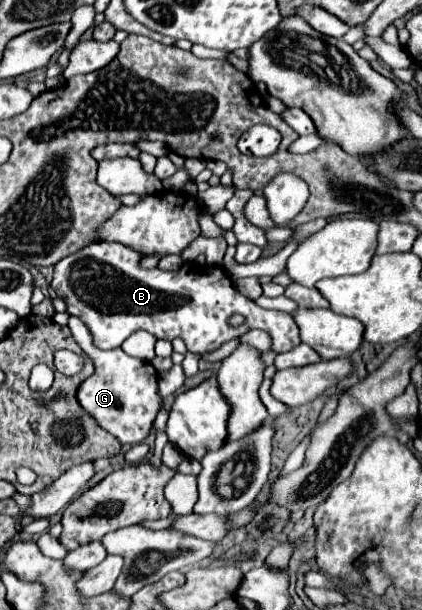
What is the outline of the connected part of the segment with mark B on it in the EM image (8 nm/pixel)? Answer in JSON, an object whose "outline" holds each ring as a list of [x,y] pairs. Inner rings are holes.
{"outline":[[[101,241],[101,243],[87,245],[79,251],[75,251],[73,255],[67,255],[55,263],[51,287],[55,289],[55,293],[61,299],[65,299],[67,311],[71,315],[81,317],[85,321],[85,325],[89,325],[89,331],[93,333],[93,341],[99,349],[121,347],[121,343],[139,329],[149,331],[151,335],[155,335],[159,339],[169,339],[169,341],[175,337],[181,337],[185,341],[187,349],[193,353],[199,353],[199,355],[219,349],[225,341],[239,337],[239,335],[247,333],[249,329],[267,331],[273,337],[273,351],[277,351],[277,353],[289,351],[301,343],[299,327],[293,321],[291,313],[261,309],[255,301],[247,299],[233,287],[233,283],[223,267],[199,265],[199,263],[191,261],[191,263],[183,263],[177,271],[161,271],[157,267],[143,269],[139,265],[139,261],[141,261],[141,253],[135,251],[133,247],[123,245],[123,243]],[[233,313],[243,315],[245,323],[239,327],[231,327],[229,319],[233,317]]]}

